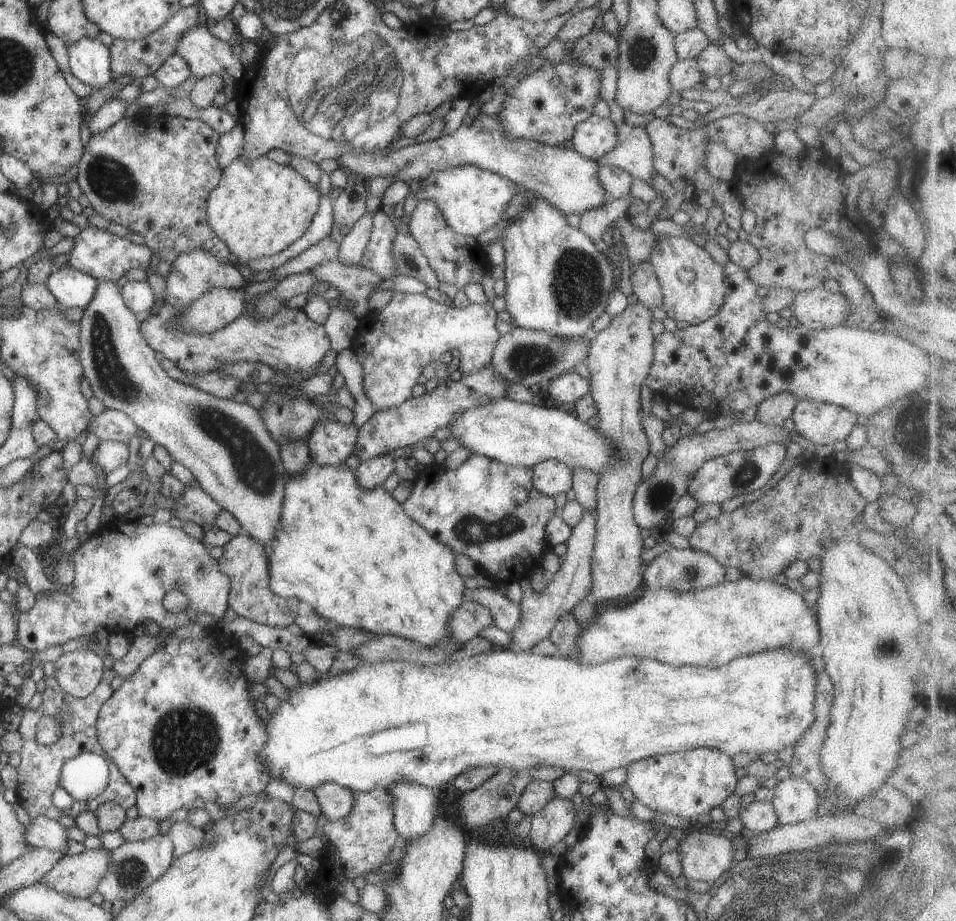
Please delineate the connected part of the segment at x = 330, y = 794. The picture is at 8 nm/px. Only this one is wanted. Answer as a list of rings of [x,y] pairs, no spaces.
[[[326,782],[314,788],[314,792],[323,812],[324,821],[342,820],[354,808],[354,794],[348,788],[342,788],[334,782]]]

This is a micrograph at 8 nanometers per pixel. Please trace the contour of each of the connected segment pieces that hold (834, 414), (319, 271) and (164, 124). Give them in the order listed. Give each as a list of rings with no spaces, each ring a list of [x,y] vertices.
[[[805,399],[796,404],[791,418],[795,431],[816,446],[847,441],[858,420],[858,416],[840,406]]]
[[[339,261],[322,262],[320,266],[311,268],[312,276],[318,283],[324,282],[336,288],[352,302],[351,311],[356,318],[362,318],[371,313],[368,304],[373,292],[378,291],[378,284],[383,284],[384,278],[374,274],[370,268],[360,265],[343,265]]]
[[[138,113],[132,117],[121,118],[116,124],[108,128],[108,130],[93,134],[88,144],[86,144],[82,158],[80,158],[81,162],[77,164],[79,170],[76,176],[78,186],[82,189],[84,198],[88,198],[90,207],[96,213],[100,214],[100,216],[104,216],[104,218],[107,218],[110,222],[115,222],[116,224],[120,224],[120,226],[126,226],[126,228],[130,228],[132,232],[143,236],[144,245],[152,250],[151,256],[158,258],[158,260],[160,260],[159,262],[166,262],[171,265],[182,252],[188,252],[188,250],[194,250],[194,248],[203,248],[212,256],[216,256],[220,262],[228,264],[230,262],[230,249],[213,231],[212,226],[210,226],[208,222],[207,212],[207,202],[210,191],[216,188],[216,185],[220,182],[223,171],[223,169],[218,166],[218,158],[216,158],[216,147],[220,136],[221,134],[212,130],[212,128],[210,128],[206,122],[202,122],[202,120],[172,117],[170,115],[152,117],[146,113]]]

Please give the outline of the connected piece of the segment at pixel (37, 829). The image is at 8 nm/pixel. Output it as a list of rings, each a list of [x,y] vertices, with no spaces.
[[[38,816],[30,820],[26,826],[26,842],[35,848],[50,848],[54,852],[62,852],[68,855],[67,828],[59,821],[52,820],[48,816]]]

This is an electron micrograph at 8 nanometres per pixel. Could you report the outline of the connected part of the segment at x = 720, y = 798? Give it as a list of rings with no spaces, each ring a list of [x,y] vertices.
[[[705,747],[637,760],[626,770],[628,776],[622,787],[626,786],[635,799],[662,814],[691,821],[708,814],[715,806],[721,806],[735,792],[739,781],[732,758],[720,750]]]

